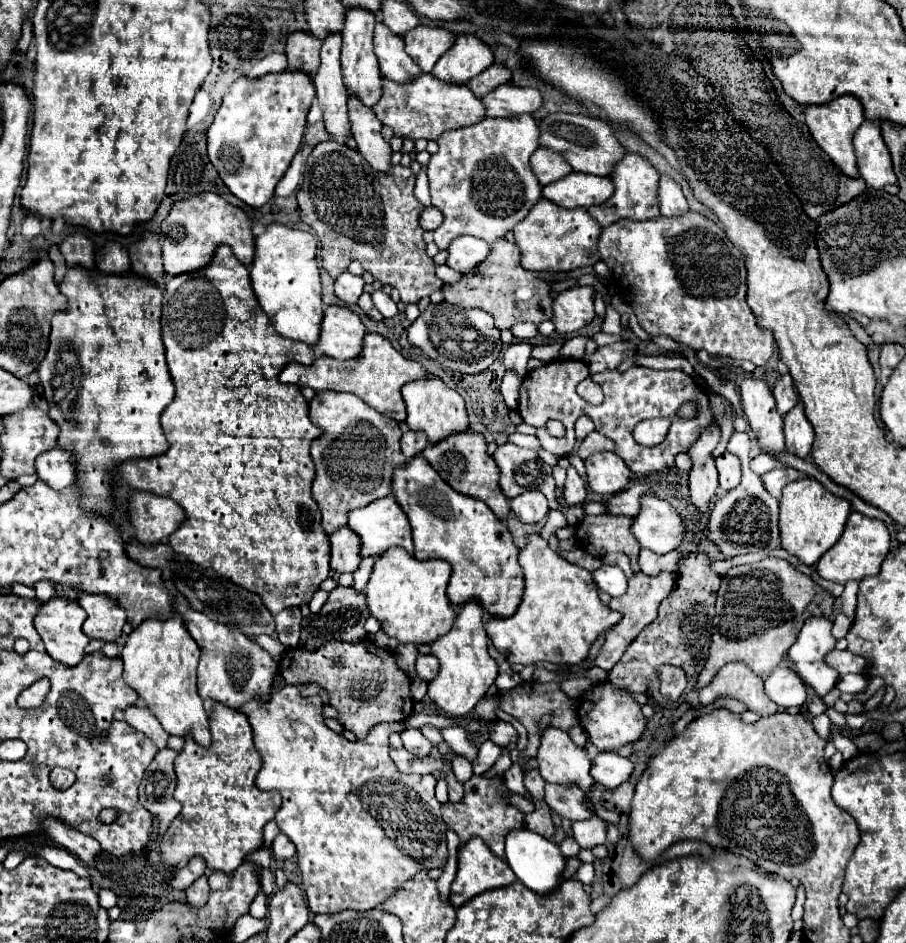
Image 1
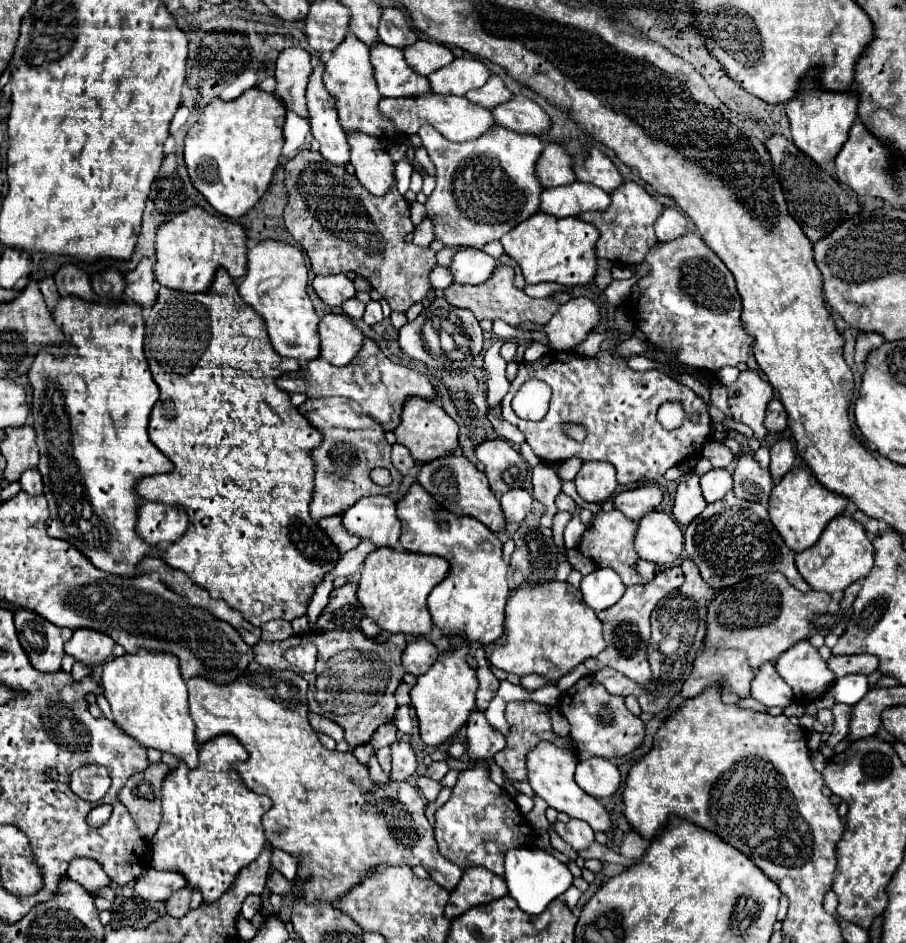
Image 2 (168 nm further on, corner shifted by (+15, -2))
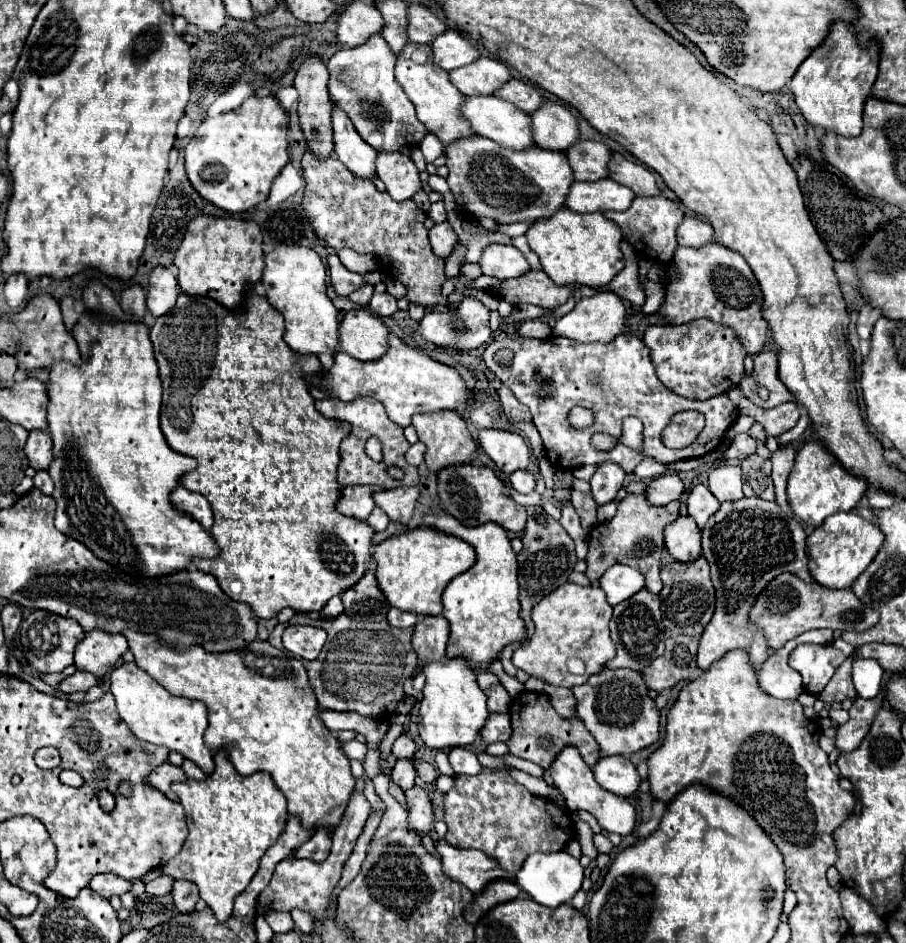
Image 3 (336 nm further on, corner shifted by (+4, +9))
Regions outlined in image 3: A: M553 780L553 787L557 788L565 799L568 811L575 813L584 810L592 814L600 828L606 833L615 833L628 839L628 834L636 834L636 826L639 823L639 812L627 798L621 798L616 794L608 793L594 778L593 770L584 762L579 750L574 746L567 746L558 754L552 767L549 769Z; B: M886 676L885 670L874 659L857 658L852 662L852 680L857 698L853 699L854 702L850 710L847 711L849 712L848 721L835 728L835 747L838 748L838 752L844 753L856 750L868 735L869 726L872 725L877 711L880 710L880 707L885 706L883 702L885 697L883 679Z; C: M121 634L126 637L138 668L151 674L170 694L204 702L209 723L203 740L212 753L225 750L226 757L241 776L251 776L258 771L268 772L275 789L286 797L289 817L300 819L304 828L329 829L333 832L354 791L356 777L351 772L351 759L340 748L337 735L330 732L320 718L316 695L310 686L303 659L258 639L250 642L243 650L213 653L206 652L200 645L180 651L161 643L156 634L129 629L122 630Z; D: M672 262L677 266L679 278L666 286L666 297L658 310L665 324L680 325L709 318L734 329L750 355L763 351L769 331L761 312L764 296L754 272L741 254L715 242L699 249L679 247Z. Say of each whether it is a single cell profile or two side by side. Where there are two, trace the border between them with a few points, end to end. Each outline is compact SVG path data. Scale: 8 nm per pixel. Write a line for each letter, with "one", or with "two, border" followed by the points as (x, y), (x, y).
A: one
B: two, border (883, 688), (871, 698), (857, 696)
C: one
D: one

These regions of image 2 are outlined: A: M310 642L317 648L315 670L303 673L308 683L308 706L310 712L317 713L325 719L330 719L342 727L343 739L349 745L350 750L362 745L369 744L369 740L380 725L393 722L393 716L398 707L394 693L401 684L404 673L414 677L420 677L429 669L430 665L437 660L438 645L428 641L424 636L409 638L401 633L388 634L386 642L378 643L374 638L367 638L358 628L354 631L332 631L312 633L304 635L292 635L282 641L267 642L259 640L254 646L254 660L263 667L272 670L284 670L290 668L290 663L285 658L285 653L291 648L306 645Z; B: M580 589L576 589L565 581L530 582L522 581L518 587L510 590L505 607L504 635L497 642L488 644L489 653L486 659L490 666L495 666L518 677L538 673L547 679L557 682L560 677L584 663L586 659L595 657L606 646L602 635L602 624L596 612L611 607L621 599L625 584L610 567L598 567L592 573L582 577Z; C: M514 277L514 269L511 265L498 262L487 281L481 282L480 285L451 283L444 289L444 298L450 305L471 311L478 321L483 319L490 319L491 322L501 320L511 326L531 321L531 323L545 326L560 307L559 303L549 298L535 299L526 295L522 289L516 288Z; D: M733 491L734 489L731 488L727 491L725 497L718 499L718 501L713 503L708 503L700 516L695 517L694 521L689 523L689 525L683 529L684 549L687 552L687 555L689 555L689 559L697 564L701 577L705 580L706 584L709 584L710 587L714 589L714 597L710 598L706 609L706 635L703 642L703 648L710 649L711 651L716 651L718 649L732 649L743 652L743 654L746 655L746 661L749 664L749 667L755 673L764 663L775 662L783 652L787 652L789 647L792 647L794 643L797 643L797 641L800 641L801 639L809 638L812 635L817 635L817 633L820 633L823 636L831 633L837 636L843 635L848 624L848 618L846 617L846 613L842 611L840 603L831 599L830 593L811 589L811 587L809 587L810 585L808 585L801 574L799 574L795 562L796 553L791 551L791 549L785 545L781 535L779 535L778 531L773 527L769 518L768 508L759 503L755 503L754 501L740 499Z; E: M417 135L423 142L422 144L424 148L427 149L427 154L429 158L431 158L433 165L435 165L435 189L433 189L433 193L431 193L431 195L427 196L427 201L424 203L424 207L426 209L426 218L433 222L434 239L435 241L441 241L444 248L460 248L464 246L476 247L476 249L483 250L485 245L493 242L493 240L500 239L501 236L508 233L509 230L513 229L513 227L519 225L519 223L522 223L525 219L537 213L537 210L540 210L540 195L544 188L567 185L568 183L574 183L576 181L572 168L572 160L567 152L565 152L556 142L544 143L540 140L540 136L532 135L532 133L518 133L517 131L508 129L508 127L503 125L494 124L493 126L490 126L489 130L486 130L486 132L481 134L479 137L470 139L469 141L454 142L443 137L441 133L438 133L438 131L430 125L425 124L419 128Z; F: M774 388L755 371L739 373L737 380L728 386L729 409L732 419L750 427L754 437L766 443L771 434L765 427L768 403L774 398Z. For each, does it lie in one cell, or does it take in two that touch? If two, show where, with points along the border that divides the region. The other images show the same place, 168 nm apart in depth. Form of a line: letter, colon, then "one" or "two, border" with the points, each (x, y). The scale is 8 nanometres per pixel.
A: two, border (408, 639), (401, 655), (401, 665), (405, 671)
B: two, border (580, 589), (582, 598), (596, 611)
C: one
D: two, border (811, 589), (802, 591), (790, 584), (780, 572), (766, 571), (745, 577), (714, 592)
E: two, border (545, 143), (534, 162), (534, 175), (543, 188)
F: one

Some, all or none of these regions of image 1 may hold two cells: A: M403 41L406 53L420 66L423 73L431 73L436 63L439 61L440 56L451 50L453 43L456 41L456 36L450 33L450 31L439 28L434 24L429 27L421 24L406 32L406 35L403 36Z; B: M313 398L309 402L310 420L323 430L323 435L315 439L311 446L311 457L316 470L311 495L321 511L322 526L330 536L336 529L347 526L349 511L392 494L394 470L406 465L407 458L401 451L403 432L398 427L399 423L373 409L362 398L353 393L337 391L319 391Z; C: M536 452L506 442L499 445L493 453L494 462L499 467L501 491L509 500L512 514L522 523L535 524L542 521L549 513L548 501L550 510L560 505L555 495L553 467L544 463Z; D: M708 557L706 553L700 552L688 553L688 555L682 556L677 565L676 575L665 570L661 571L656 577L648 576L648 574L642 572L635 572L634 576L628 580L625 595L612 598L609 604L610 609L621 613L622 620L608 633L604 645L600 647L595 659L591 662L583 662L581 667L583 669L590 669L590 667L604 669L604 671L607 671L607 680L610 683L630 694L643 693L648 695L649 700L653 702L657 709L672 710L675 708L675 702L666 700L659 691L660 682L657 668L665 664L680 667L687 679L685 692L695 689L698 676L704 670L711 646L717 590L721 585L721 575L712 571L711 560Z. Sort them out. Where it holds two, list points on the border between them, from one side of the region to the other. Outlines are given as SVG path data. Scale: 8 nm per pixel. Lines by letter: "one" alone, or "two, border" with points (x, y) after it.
A: one
B: one
C: two, border (509, 500), (525, 490), (531, 489), (539, 490), (548, 500)
D: two, border (676, 575), (674, 586), (660, 603), (656, 617), (637, 635), (607, 672)

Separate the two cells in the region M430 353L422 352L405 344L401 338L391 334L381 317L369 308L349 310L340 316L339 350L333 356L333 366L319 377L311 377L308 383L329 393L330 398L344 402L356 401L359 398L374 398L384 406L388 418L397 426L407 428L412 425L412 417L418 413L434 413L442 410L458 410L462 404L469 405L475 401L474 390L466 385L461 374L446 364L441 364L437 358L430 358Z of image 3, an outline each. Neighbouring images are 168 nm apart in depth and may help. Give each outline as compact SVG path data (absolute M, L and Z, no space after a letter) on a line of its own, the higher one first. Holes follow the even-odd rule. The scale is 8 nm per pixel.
M369 308L349 310L340 316L339 349L351 358L373 362L389 350L390 330Z
M391 334L389 350L379 360L362 362L339 349L333 356L334 365L319 377L308 379L308 383L327 391L330 398L344 402L374 398L384 406L388 418L403 429L412 425L412 417L418 413L456 411L462 404L469 405L475 401L474 390L466 385L455 367L441 364L434 356L432 360L430 355L432 354L415 349L395 334Z

